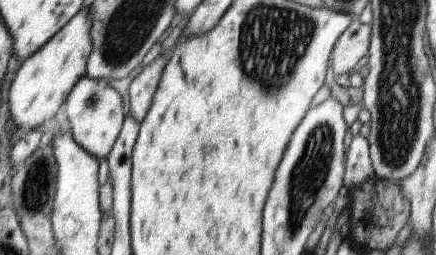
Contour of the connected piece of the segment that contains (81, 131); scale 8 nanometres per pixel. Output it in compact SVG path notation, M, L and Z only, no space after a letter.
M82 76L64 99L64 112L69 122L69 133L88 154L96 159L107 156L114 144L123 123L122 99L120 95L108 88L107 80Z

